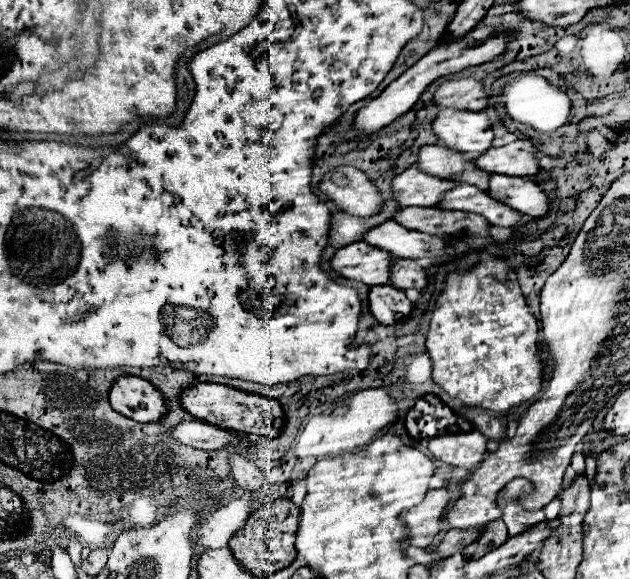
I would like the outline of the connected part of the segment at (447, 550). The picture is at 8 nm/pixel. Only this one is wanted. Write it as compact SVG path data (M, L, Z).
M469 529L469 531L447 531L445 539L435 547L435 555L439 559L451 557L455 553L461 553L469 543L473 543L473 539L477 539L479 529Z

